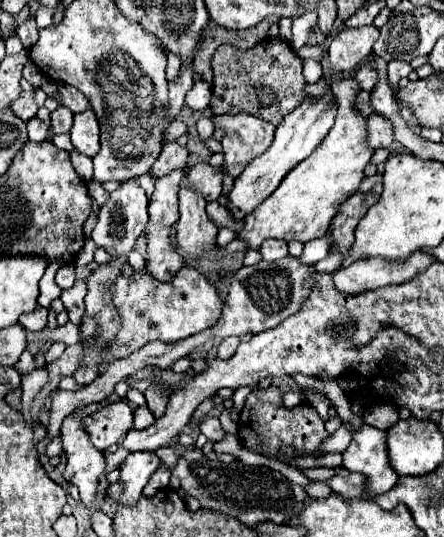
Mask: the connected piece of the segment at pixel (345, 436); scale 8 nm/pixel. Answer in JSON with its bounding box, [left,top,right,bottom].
[318,423,352,456]

